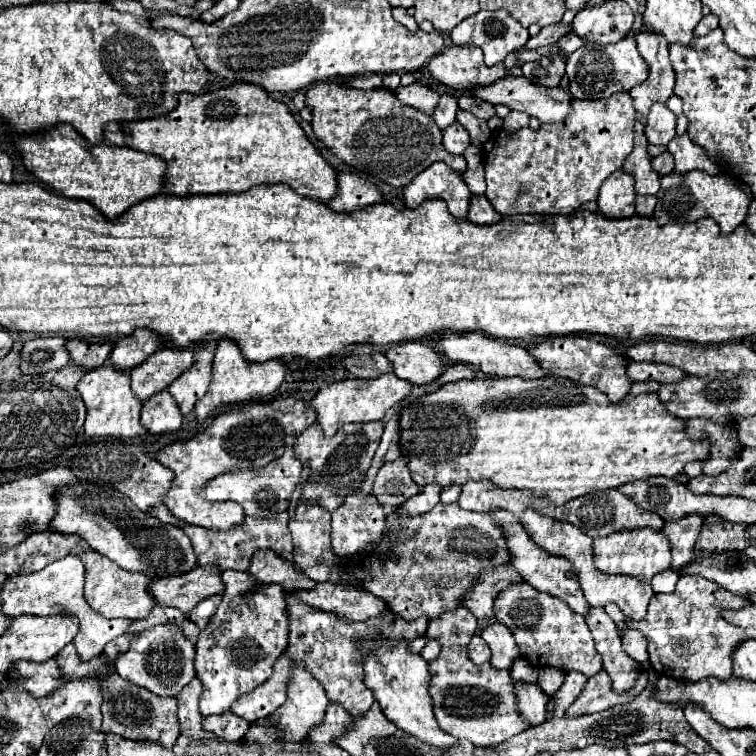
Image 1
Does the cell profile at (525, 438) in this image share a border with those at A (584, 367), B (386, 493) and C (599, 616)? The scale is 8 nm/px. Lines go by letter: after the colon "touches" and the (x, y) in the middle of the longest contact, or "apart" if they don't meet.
A: touches (589, 385)
B: touches (410, 471)
C: apart

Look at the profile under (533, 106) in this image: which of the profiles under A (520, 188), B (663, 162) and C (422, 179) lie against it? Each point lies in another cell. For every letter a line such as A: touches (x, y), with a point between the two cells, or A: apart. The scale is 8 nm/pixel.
A: touches (564, 117)
B: apart
C: apart

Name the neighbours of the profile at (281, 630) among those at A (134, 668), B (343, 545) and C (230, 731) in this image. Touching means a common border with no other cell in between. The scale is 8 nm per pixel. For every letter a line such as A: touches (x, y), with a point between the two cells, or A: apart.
A: touches (193, 660)
B: apart
C: touches (216, 714)

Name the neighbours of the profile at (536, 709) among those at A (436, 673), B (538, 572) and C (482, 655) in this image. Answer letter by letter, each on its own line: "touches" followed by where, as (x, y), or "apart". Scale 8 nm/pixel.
A: touches (517, 706)
B: apart
C: apart

